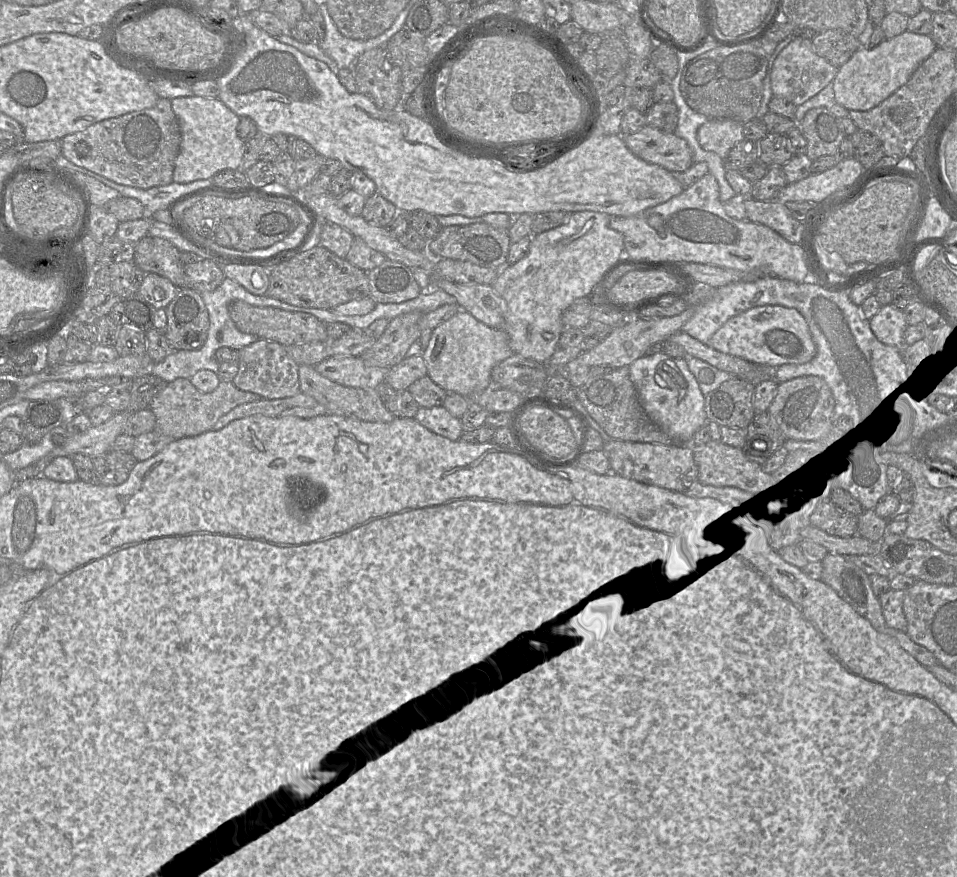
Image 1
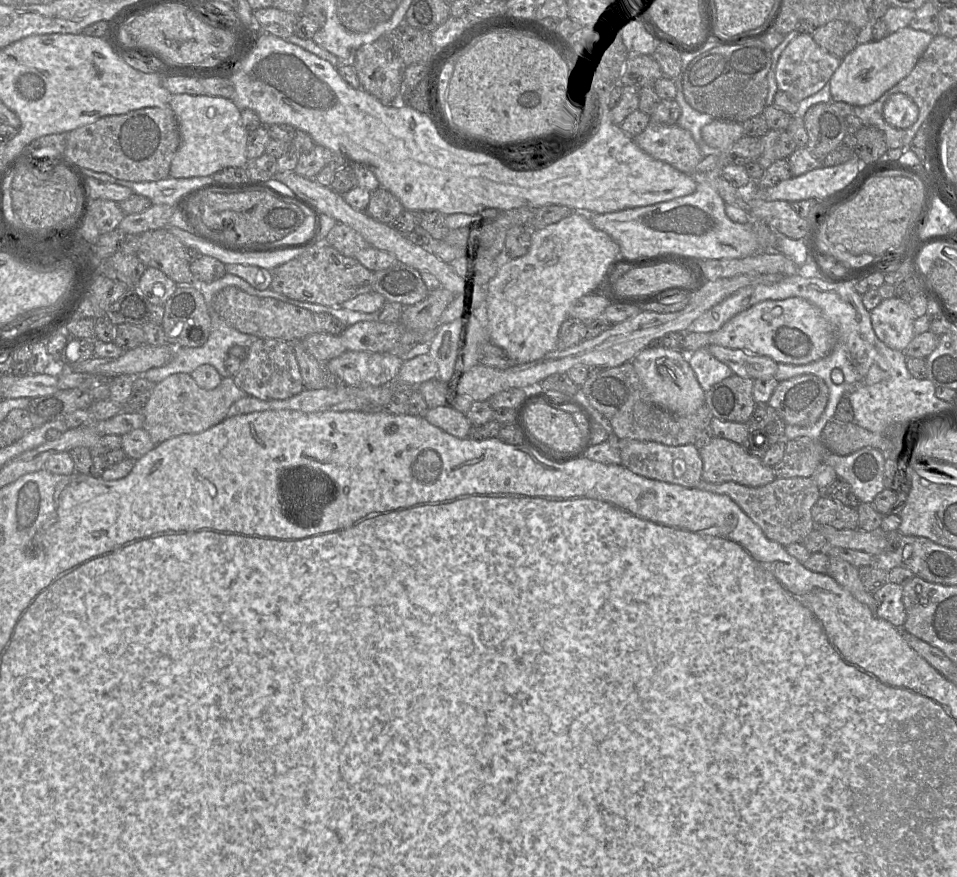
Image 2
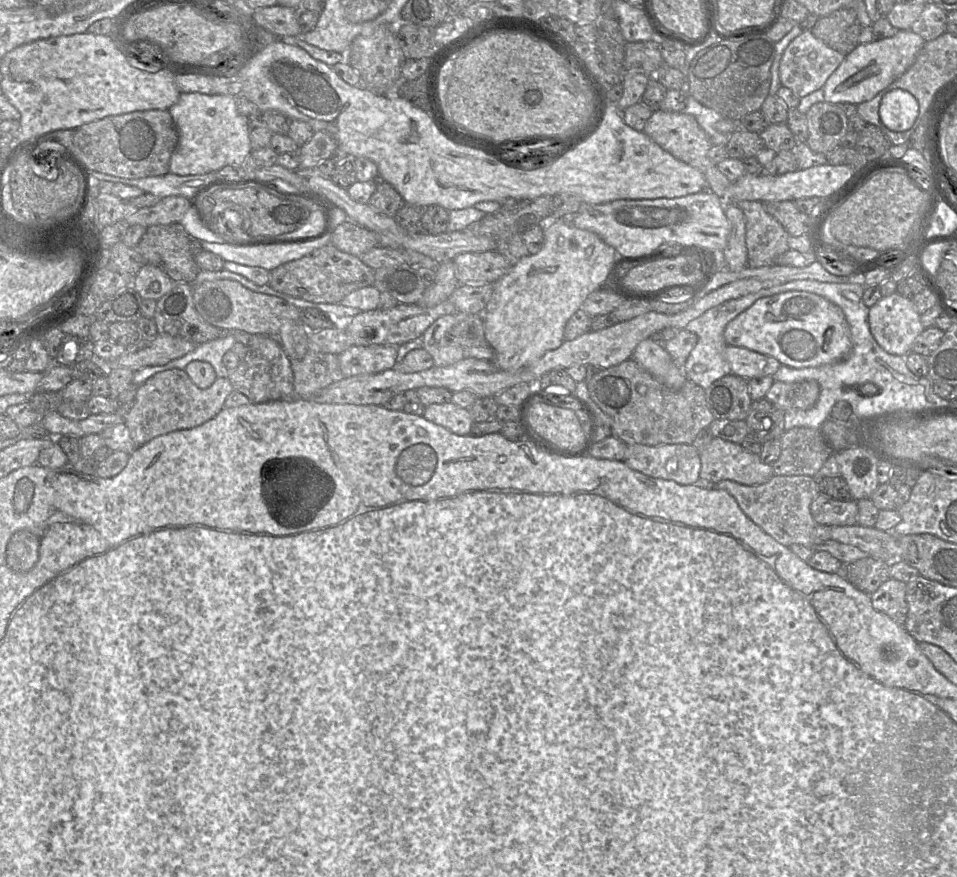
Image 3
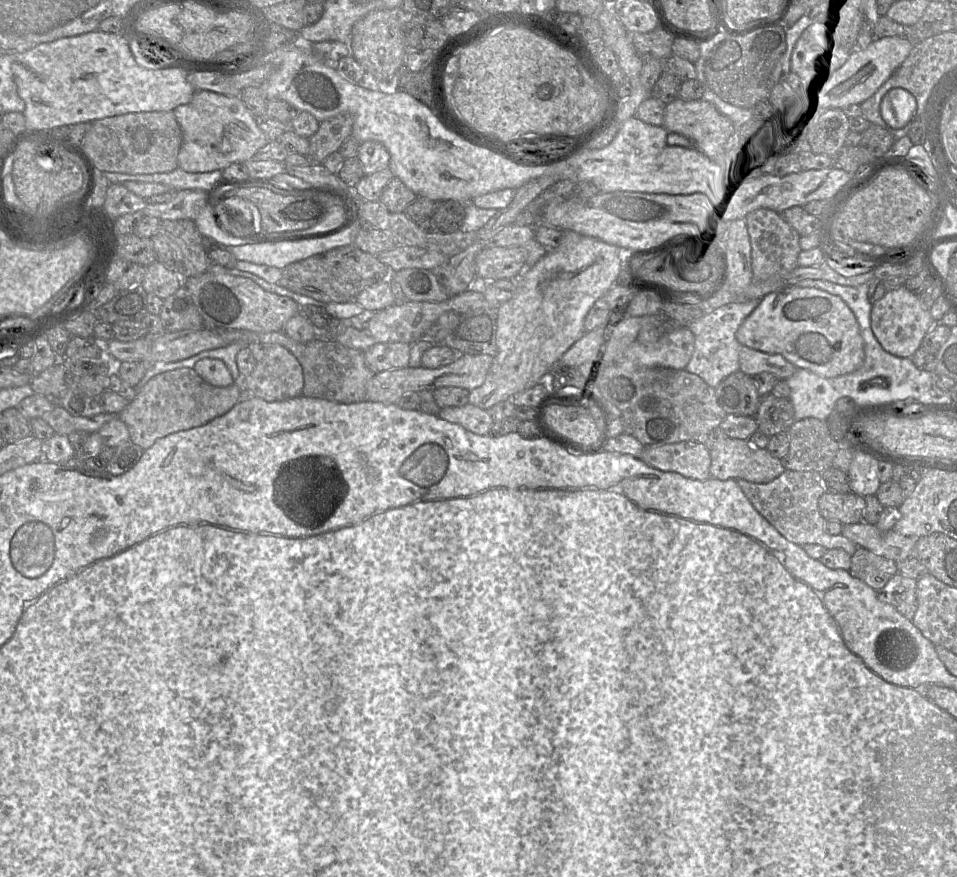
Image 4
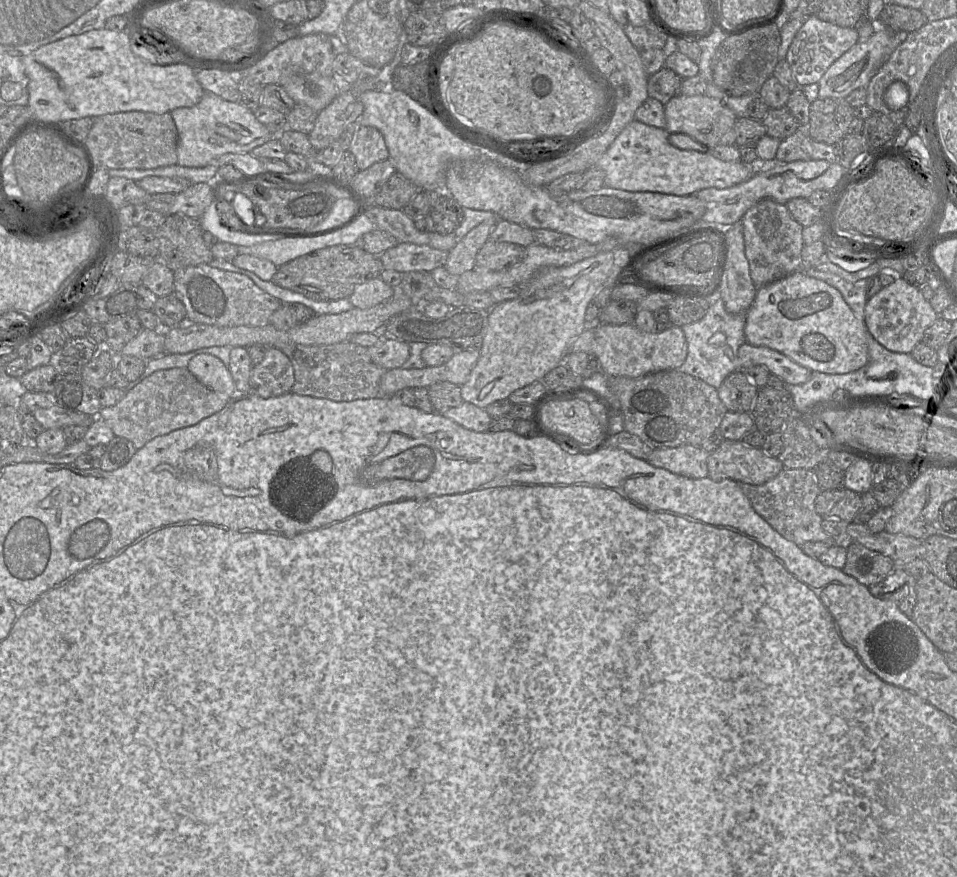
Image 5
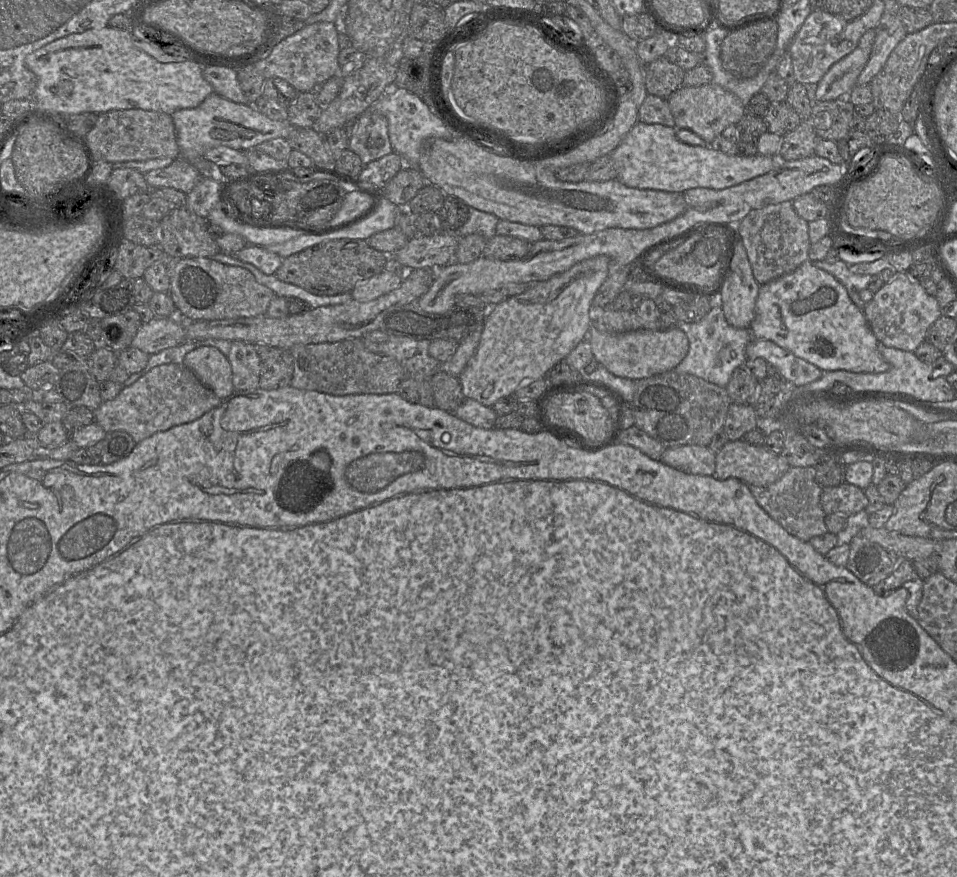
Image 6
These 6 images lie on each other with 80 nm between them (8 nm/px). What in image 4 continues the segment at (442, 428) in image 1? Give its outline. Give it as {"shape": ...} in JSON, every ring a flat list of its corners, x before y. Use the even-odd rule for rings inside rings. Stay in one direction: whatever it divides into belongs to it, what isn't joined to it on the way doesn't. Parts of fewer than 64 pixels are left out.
{"shape":[[469,403,461,407,442,408,437,416,479,435,489,435,494,423,487,410]]}

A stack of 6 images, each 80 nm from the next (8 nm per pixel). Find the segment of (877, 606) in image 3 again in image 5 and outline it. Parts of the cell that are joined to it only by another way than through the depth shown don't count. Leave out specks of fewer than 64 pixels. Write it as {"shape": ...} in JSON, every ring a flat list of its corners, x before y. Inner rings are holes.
{"shape":[[898,566,884,581,869,588,875,597,896,602,899,609,912,619,917,603,916,586,917,579]]}

